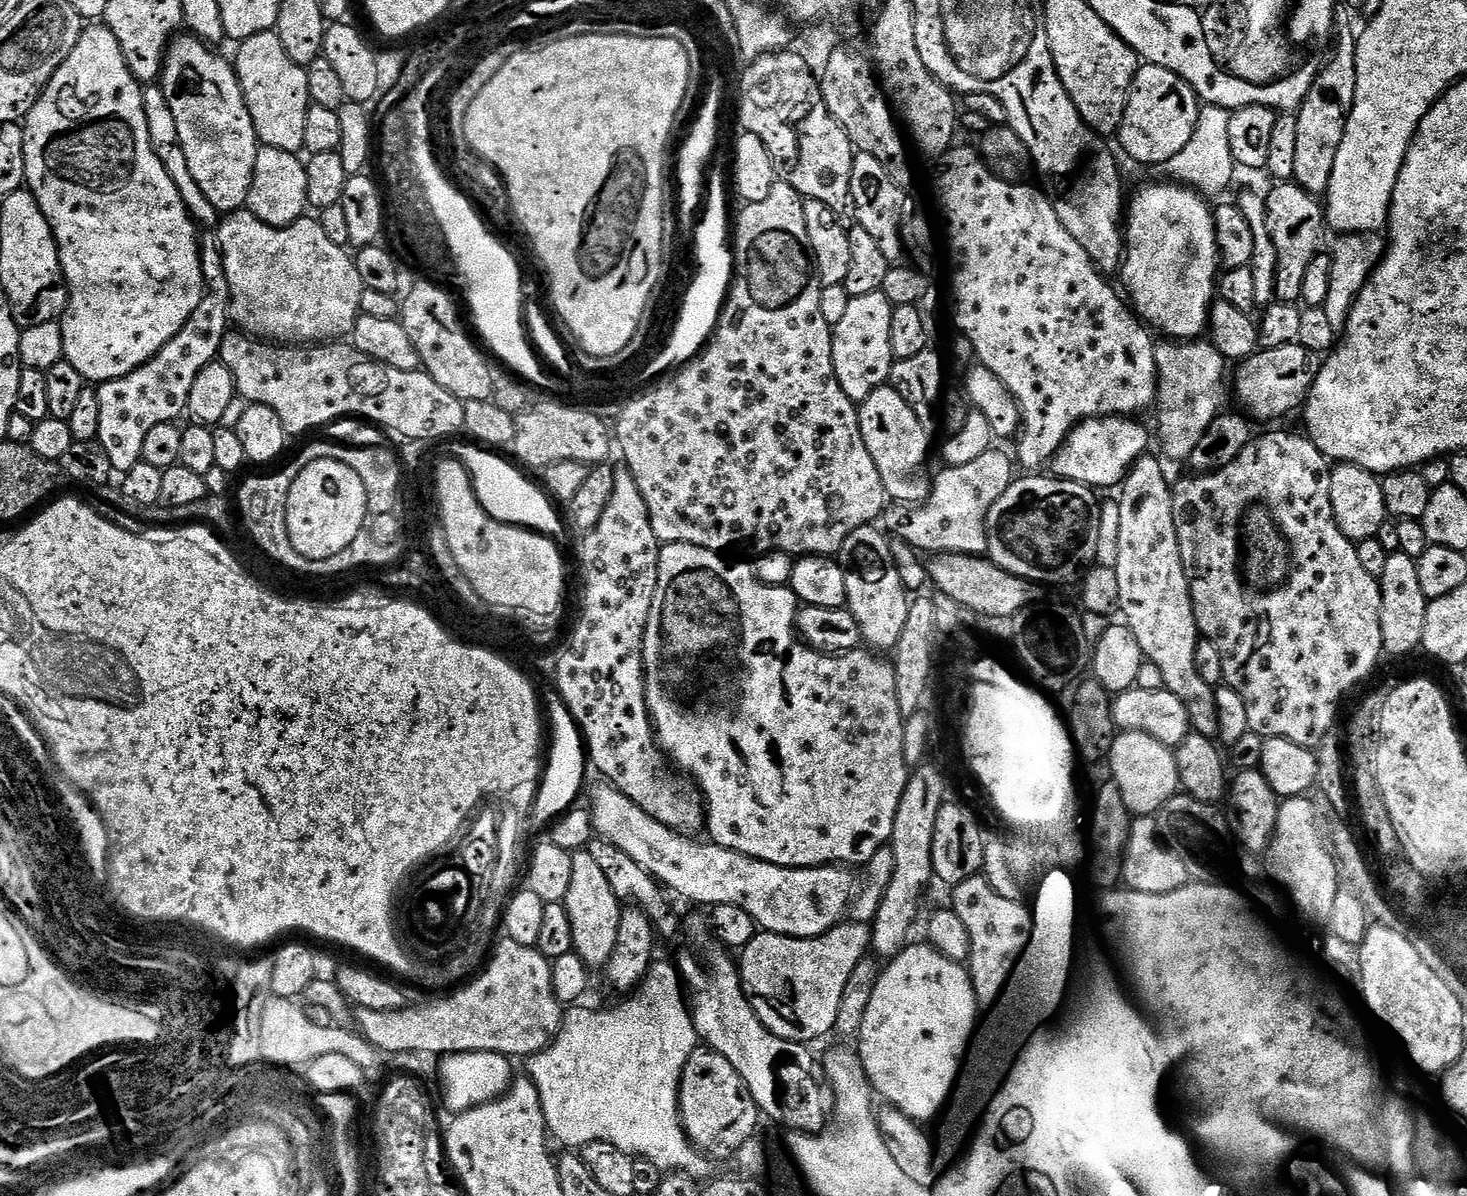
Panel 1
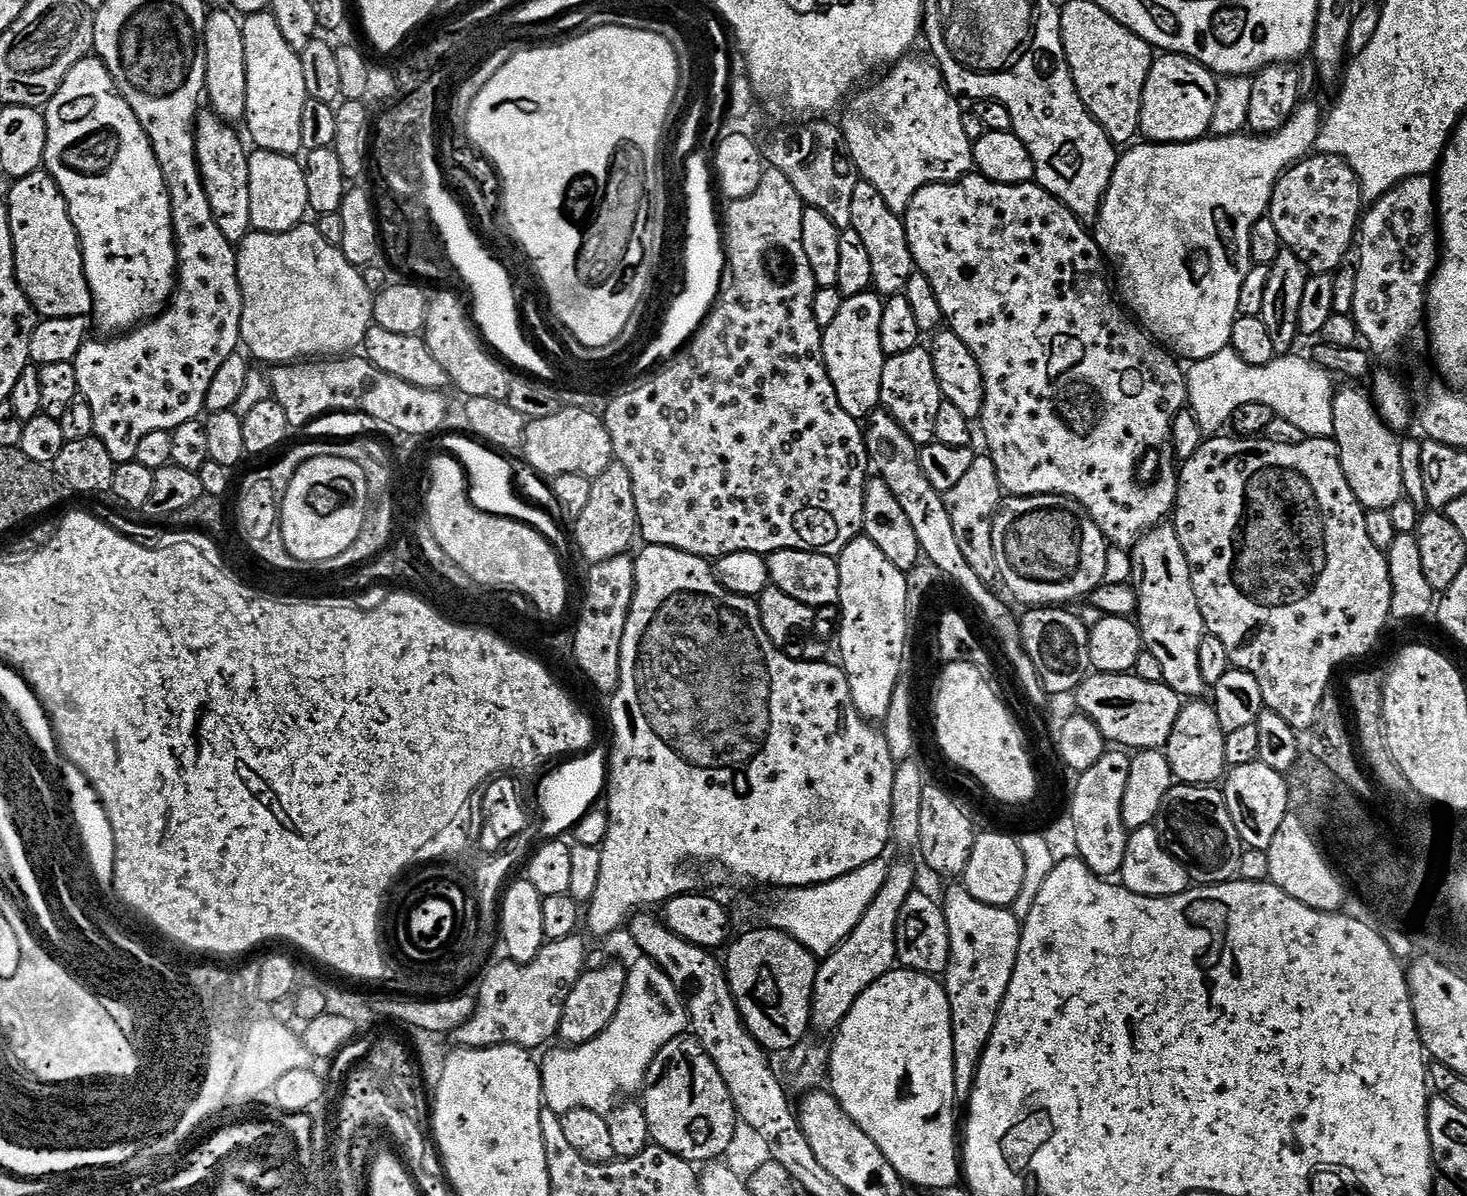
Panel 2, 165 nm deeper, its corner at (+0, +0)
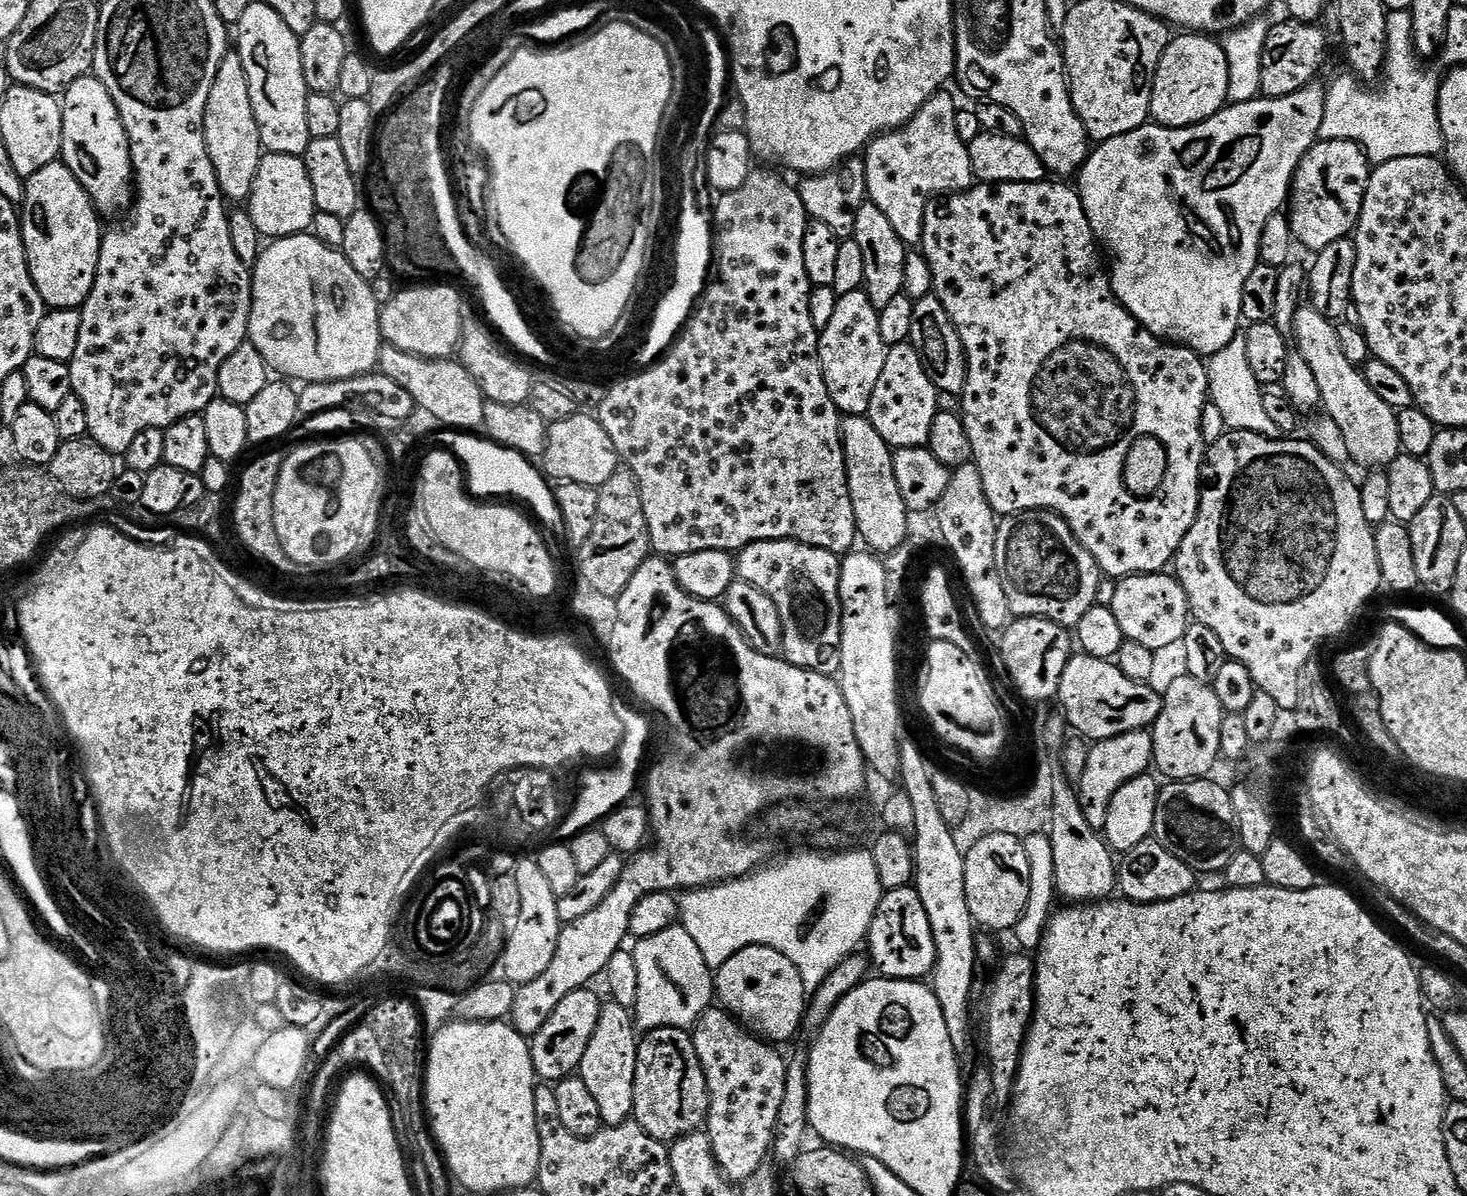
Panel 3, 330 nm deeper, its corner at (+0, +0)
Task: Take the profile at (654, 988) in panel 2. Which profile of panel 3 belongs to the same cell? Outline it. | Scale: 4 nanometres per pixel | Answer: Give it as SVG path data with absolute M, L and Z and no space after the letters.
M673 926L635 941L632 952L637 964L637 1002L634 1019L641 1029L691 1029L714 1000L714 972L706 966L702 950L682 926Z

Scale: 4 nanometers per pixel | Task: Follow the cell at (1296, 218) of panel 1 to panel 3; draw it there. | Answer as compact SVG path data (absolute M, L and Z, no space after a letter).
M1320 140L1305 154L1302 162L1296 167L1296 174L1290 189L1290 219L1292 222L1292 235L1295 243L1309 248L1312 254L1326 250L1330 242L1351 237L1360 215L1362 202L1368 189L1368 180L1372 177L1373 165L1360 145L1349 140Z

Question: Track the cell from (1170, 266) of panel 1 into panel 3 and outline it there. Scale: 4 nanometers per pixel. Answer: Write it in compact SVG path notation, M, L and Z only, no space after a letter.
M1313 82L1307 84L1302 90L1298 90L1289 96L1274 96L1271 98L1257 98L1250 102L1242 102L1241 104L1229 103L1227 106L1221 108L1218 114L1214 114L1210 119L1204 120L1200 124L1195 124L1189 128L1163 128L1162 125L1155 122L1149 122L1130 130L1130 134L1118 134L1118 138L1110 138L1109 140L1097 143L1095 147L1089 151L1088 161L1084 163L1084 167L1078 173L1078 191L1080 194L1080 201L1086 210L1086 218L1092 227L1092 233L1097 238L1097 241L1102 242L1108 247L1108 252L1116 261L1110 264L1110 279L1112 281L1112 293L1120 299L1120 304L1127 312L1138 321L1143 328L1150 334L1154 334L1159 340L1167 343L1177 345L1182 348L1189 348L1192 352L1197 352L1201 358L1210 358L1218 350L1225 348L1234 337L1241 331L1242 328L1242 286L1246 286L1246 278L1250 278L1250 270L1254 270L1254 266L1258 263L1260 258L1260 239L1262 238L1262 226L1266 226L1266 218L1273 216L1275 212L1281 211L1285 207L1286 201L1290 196L1290 189L1292 181L1296 174L1296 167L1302 162L1302 158L1309 152L1314 145L1320 140L1320 127L1322 126L1322 118L1326 110L1326 92L1323 87L1319 88L1319 83Z

